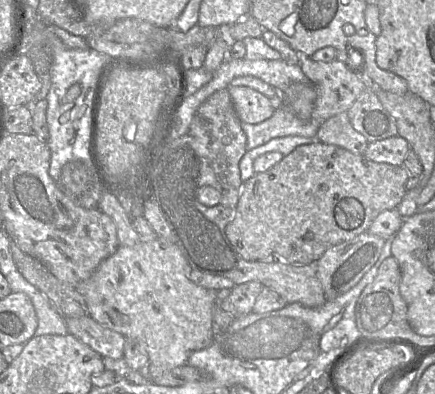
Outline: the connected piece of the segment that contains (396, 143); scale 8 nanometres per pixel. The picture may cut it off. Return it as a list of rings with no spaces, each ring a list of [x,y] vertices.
[[[396,135],[380,141],[368,142],[363,155],[373,162],[403,166],[405,157],[410,150],[408,142]]]

